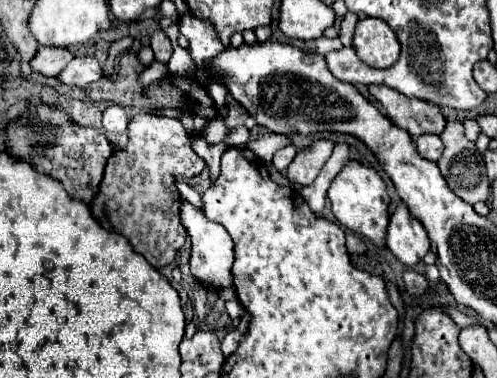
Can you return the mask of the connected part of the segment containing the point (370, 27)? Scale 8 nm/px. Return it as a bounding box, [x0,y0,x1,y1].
[353,18,399,68]

